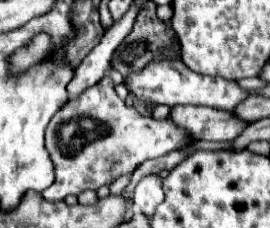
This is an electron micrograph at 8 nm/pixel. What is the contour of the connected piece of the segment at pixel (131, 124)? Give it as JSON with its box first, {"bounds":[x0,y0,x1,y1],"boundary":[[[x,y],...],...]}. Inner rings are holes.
{"bounds":[42,74,192,202],"boundary":[[[106,74],[98,84],[86,88],[76,100],[64,104],[64,108],[50,120],[46,128],[46,150],[54,162],[56,180],[42,192],[42,196],[48,202],[60,202],[68,194],[78,196],[88,188],[98,190],[104,184],[112,184],[120,174],[134,170],[148,158],[186,148],[190,140],[192,136],[176,128],[170,120],[146,118],[126,106],[114,92],[110,74]],[[78,132],[82,132],[82,142],[74,142]]]}

